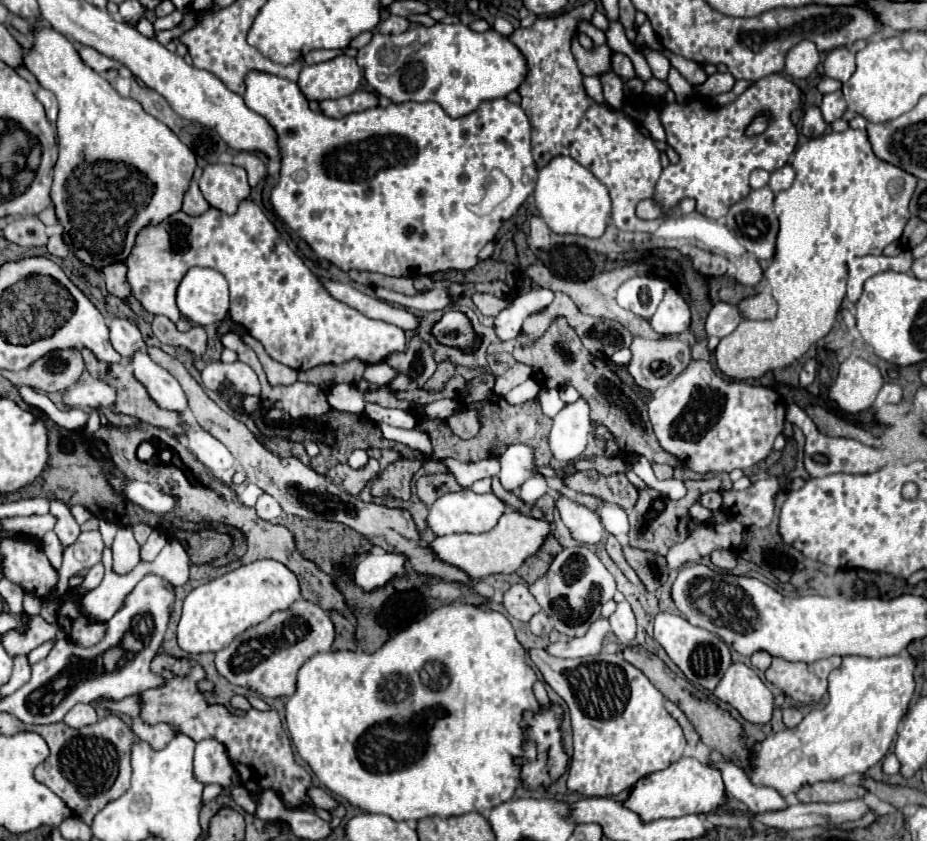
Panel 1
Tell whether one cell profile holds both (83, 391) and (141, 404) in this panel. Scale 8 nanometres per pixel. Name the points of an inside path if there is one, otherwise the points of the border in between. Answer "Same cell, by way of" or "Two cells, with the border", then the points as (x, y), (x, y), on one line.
Two cells, with the border (89, 377), (92, 379), (102, 380), (103, 382), (106, 382), (107, 384), (109, 384), (109, 386), (112, 386), (116, 390), (116, 400), (111, 407)

